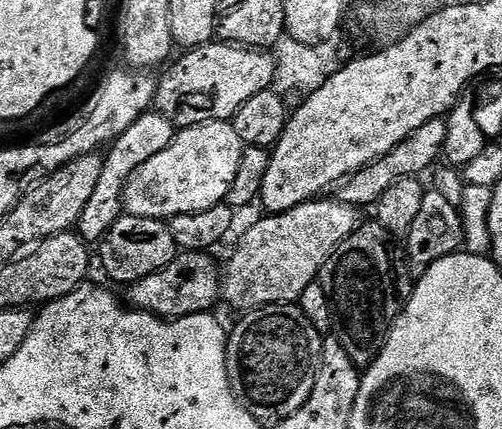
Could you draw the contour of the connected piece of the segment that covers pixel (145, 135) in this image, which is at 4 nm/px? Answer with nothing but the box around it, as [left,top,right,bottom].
[76,111,176,242]

